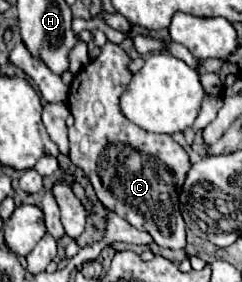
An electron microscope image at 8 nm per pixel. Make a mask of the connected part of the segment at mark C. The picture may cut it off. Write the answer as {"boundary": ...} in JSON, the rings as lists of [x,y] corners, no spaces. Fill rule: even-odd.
{"boundary":[[[107,42],[101,48],[101,54],[89,62],[71,82],[69,86],[69,110],[75,118],[75,124],[69,128],[69,142],[71,142],[71,152],[69,158],[75,166],[79,166],[87,178],[91,180],[95,194],[99,202],[117,212],[123,220],[127,220],[133,228],[145,230],[151,234],[155,244],[161,248],[173,248],[181,250],[185,248],[185,222],[179,212],[179,180],[185,180],[185,174],[189,172],[189,156],[187,152],[167,134],[153,134],[137,124],[129,122],[121,110],[119,110],[119,96],[125,92],[131,72],[127,70],[129,56],[117,46]]]}

